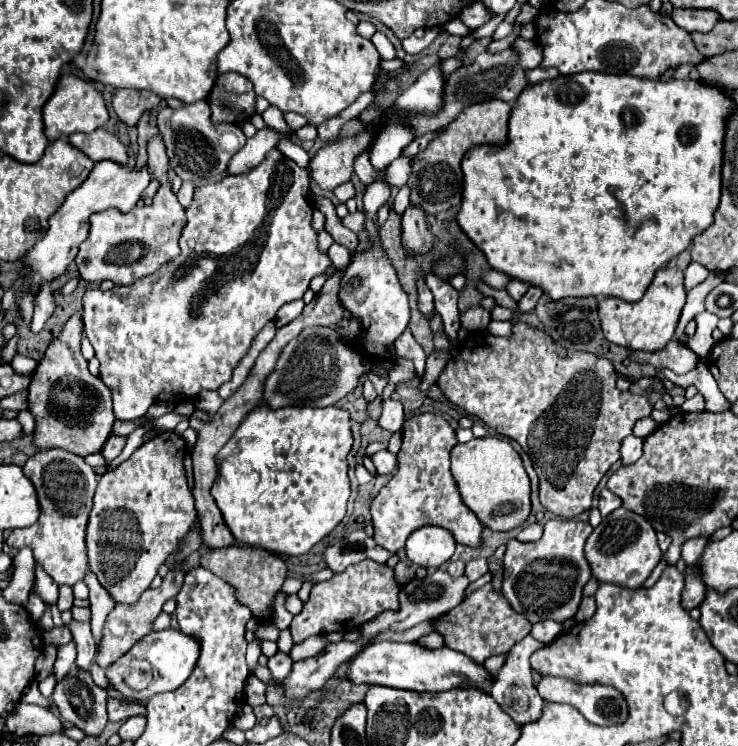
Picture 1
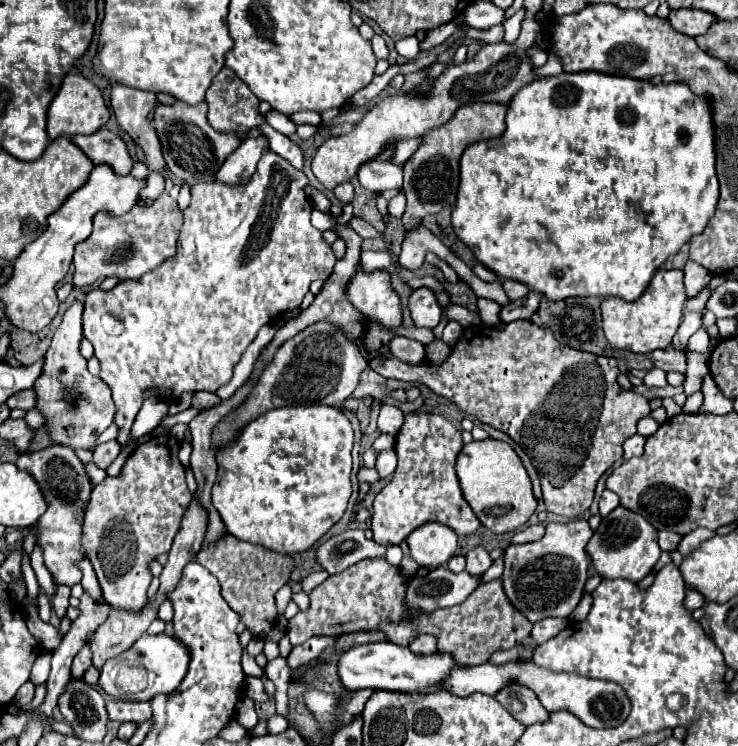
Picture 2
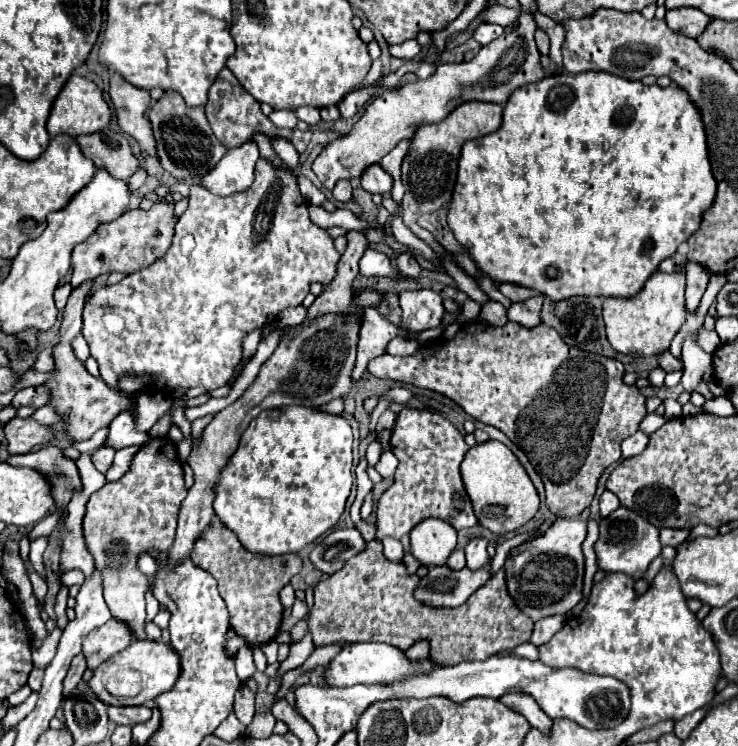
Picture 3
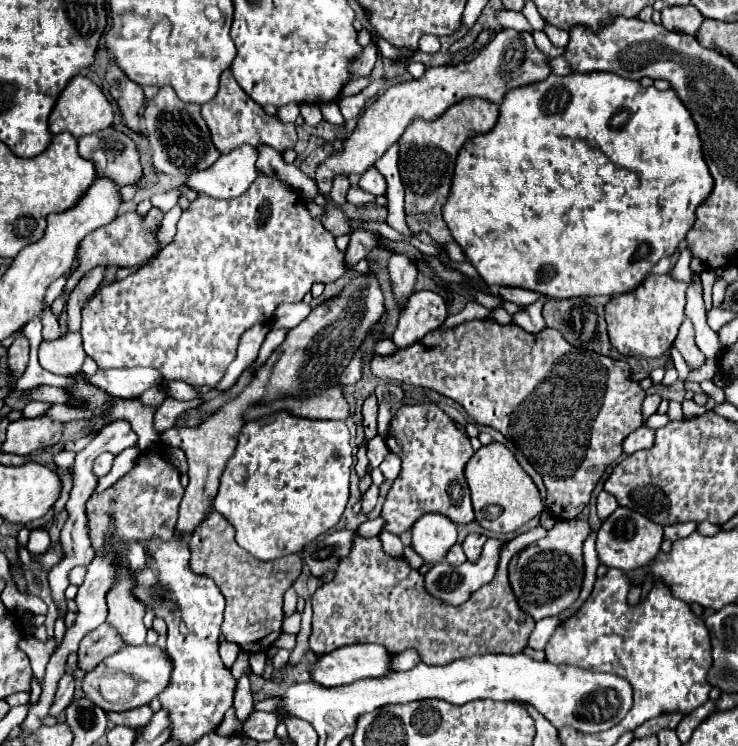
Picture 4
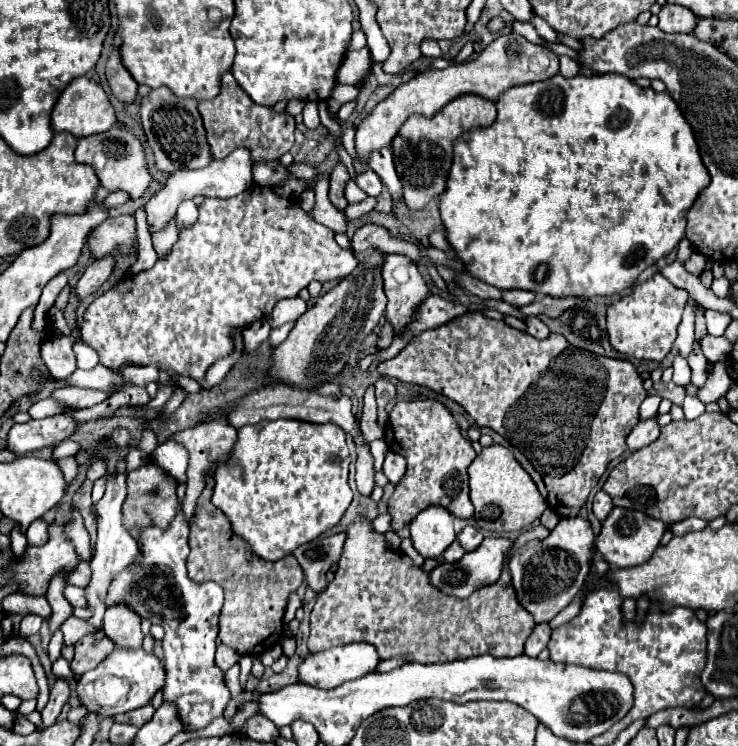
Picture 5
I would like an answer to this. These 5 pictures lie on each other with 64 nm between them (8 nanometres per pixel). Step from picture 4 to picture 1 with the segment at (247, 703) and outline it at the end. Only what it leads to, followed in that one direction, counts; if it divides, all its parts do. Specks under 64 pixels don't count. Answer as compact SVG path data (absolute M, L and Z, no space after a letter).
M244 704L244 706L240 708L240 712L238 712L236 720L234 720L234 726L236 726L236 728L240 728L240 730L250 730L254 724L256 724L254 710L252 710L248 704Z

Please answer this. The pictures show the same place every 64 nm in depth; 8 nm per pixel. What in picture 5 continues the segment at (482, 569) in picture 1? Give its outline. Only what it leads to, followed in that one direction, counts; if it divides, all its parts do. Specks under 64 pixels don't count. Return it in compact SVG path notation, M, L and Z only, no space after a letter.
M466 526L462 532L456 534L456 540L458 540L458 542L462 544L462 548L468 552L468 550L476 548L476 546L484 540L484 534L482 534L478 528L474 528L474 526Z

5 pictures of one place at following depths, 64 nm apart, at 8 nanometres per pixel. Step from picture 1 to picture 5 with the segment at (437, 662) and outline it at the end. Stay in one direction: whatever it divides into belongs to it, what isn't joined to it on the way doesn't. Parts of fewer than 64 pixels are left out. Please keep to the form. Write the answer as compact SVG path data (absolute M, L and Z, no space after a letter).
M370 644L334 646L306 656L298 666L298 680L314 688L330 690L348 680L376 672L378 662L378 652L370 648Z

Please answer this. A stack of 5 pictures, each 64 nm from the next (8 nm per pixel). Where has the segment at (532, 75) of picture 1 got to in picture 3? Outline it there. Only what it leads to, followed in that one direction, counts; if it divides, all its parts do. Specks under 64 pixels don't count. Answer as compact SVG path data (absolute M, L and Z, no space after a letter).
M536 12L534 20L536 20L538 28L542 28L542 30L548 34L548 38L550 38L550 58L552 58L556 64L562 64L560 46L562 46L562 42L564 42L564 36L566 36L566 30L564 30L564 26L556 24L554 20L550 20L548 16L544 16L544 14L540 14L540 12Z

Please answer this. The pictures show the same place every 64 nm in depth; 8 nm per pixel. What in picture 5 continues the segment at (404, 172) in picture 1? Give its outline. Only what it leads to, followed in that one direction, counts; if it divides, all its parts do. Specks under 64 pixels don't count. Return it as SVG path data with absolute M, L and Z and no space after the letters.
M372 170L356 176L356 184L358 184L368 196L378 196L380 190L382 190L382 182L380 182L378 174L372 172Z

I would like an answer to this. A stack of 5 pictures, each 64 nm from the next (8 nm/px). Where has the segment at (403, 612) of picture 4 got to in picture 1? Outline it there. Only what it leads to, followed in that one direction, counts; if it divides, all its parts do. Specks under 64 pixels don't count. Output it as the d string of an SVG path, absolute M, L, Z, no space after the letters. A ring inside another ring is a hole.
M364 560L356 566L348 566L342 574L334 574L330 580L320 582L312 588L310 600L290 624L292 640L294 644L300 644L314 634L356 630L384 610L398 610L398 592L400 588L394 580L394 570L386 564ZM486 584L478 590L474 590L470 596L464 598L462 604L452 608L450 612L442 614L438 622L434 622L434 630L444 636L444 646L458 650L472 658L478 664L484 664L488 656L510 652L510 648L520 642L526 634L530 634L532 624L512 610L508 600L492 588L492 584Z

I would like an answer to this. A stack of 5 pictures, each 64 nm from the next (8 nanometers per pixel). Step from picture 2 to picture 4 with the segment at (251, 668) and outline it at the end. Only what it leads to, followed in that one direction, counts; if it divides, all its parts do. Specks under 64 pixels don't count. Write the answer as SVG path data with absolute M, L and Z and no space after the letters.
M240 652L240 656L236 658L236 662L232 664L230 672L232 672L232 676L234 676L236 680L238 680L240 676L244 676L244 674L250 674L250 664L248 664L248 654L246 654L246 652Z

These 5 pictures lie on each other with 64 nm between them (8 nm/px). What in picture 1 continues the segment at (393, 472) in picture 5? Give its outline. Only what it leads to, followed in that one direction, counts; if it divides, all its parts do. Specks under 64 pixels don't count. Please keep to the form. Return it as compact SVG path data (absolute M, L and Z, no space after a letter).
M388 450L376 452L376 454L372 456L372 460L374 460L374 466L376 466L376 472L382 474L382 476L390 474L390 472L396 468L396 454L392 454L392 452L388 452Z

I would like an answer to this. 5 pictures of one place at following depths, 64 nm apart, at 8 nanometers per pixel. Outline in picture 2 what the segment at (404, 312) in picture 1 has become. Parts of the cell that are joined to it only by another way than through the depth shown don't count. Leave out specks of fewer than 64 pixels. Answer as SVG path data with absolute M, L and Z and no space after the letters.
M358 268L356 276L348 284L348 300L368 318L378 320L384 326L400 326L400 300L392 290L390 276L386 272L366 274Z

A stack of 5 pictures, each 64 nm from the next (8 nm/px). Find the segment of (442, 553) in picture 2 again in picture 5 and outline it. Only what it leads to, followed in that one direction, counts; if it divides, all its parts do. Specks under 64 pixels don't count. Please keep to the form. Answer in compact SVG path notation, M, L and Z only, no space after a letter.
M424 508L424 512L410 522L410 538L414 548L424 558L440 558L442 552L456 540L452 520L454 518L448 514L448 508Z

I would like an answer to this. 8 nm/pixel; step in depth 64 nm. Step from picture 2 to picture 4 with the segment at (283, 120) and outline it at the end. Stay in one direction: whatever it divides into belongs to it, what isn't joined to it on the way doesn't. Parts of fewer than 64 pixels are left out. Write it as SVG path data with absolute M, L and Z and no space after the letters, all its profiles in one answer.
M288 104L288 106L282 106L282 108L278 110L278 116L280 116L280 120L284 120L284 122L296 122L298 114L300 114L300 104Z

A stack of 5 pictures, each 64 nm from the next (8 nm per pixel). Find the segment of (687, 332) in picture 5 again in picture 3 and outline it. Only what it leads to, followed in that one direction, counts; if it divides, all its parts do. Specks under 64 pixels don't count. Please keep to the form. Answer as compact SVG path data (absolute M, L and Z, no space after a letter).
M686 336L682 342L682 362L684 362L682 384L686 392L692 392L702 382L702 372L712 364L712 356L706 354L694 342L694 336Z

